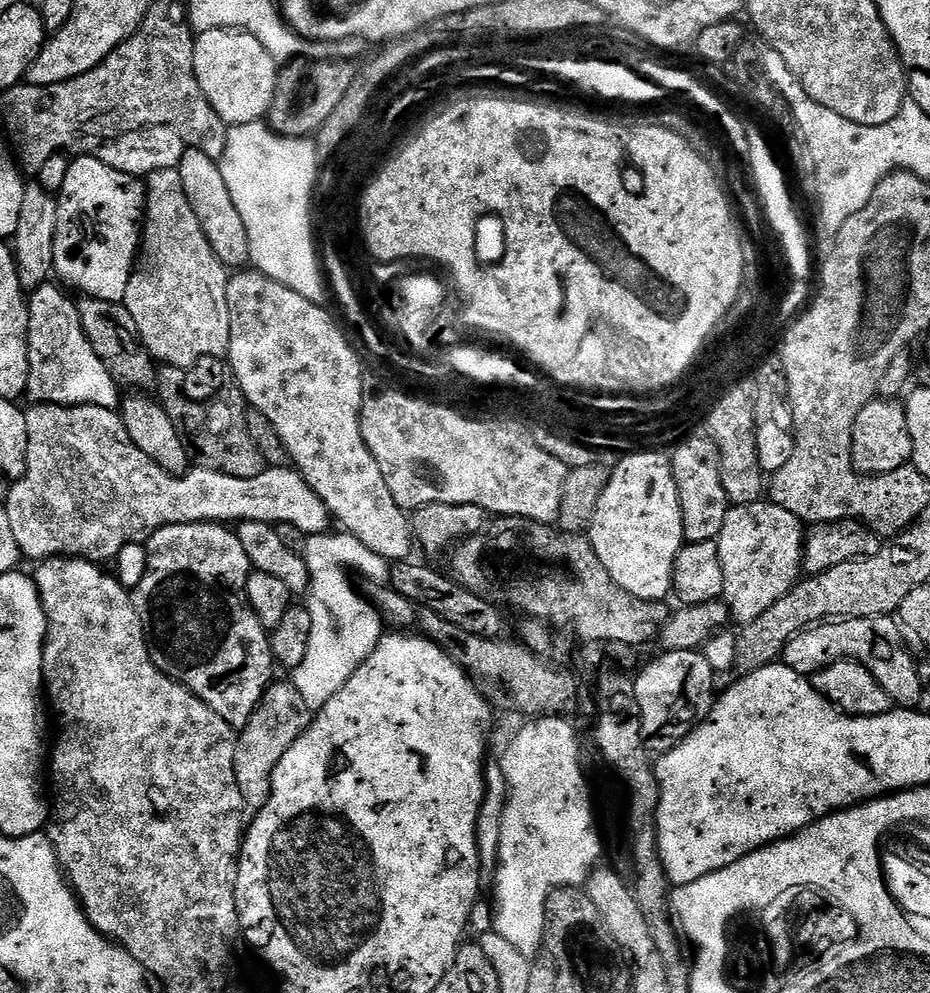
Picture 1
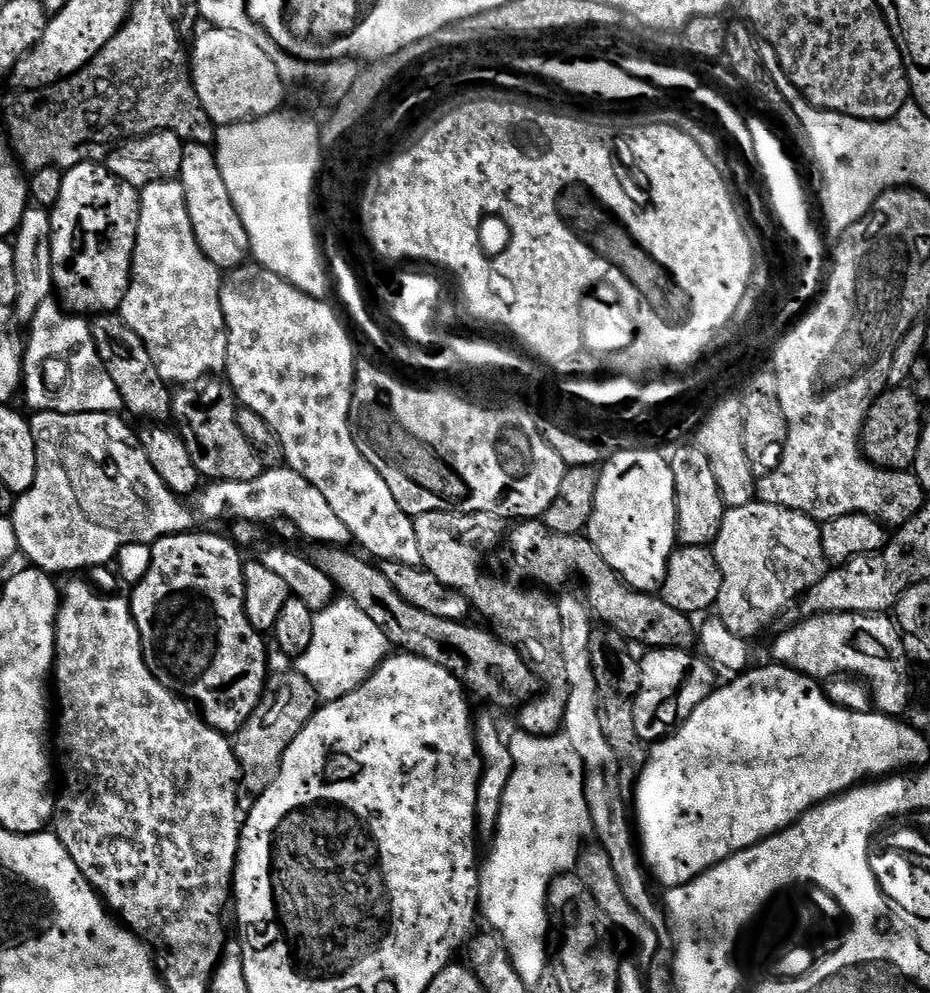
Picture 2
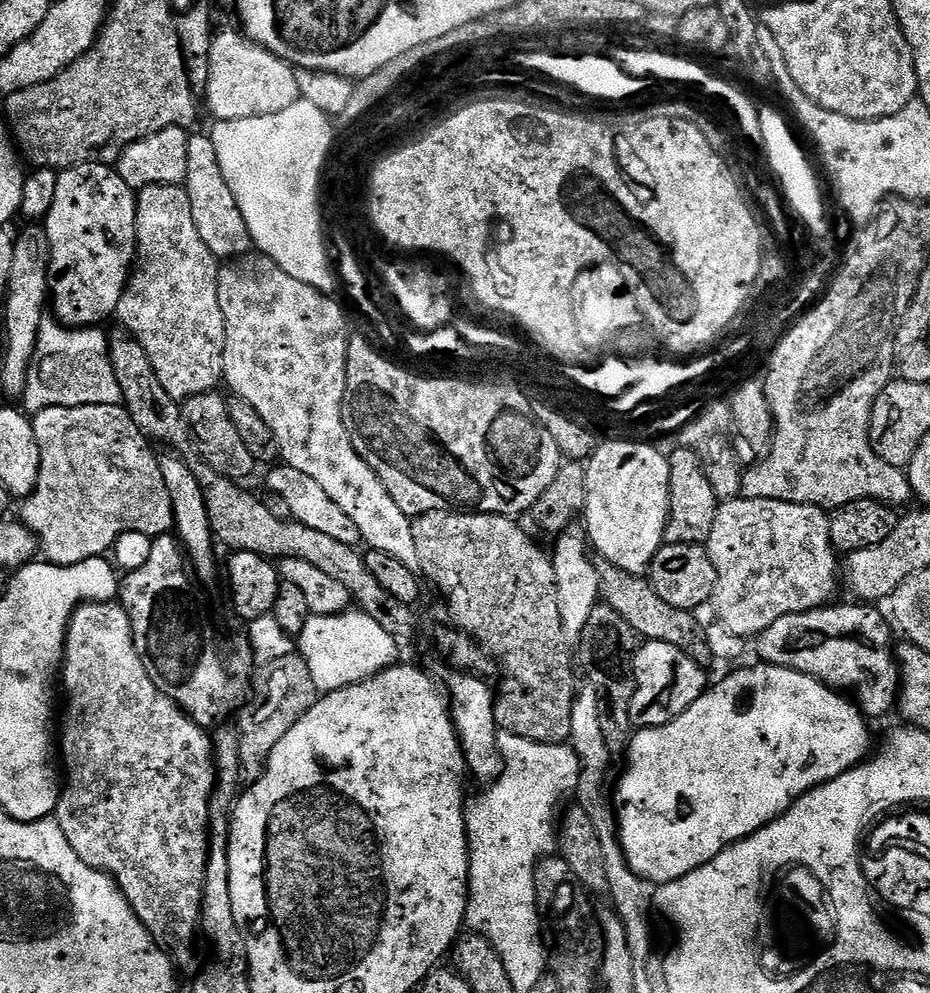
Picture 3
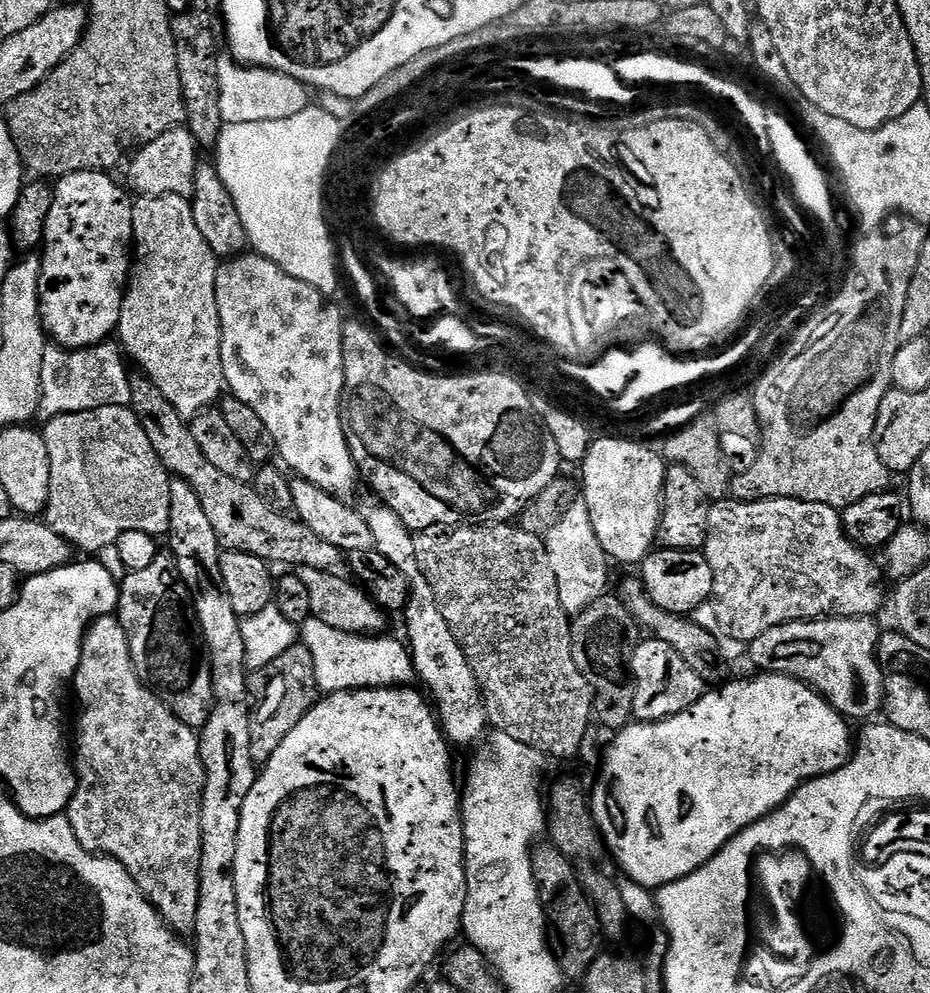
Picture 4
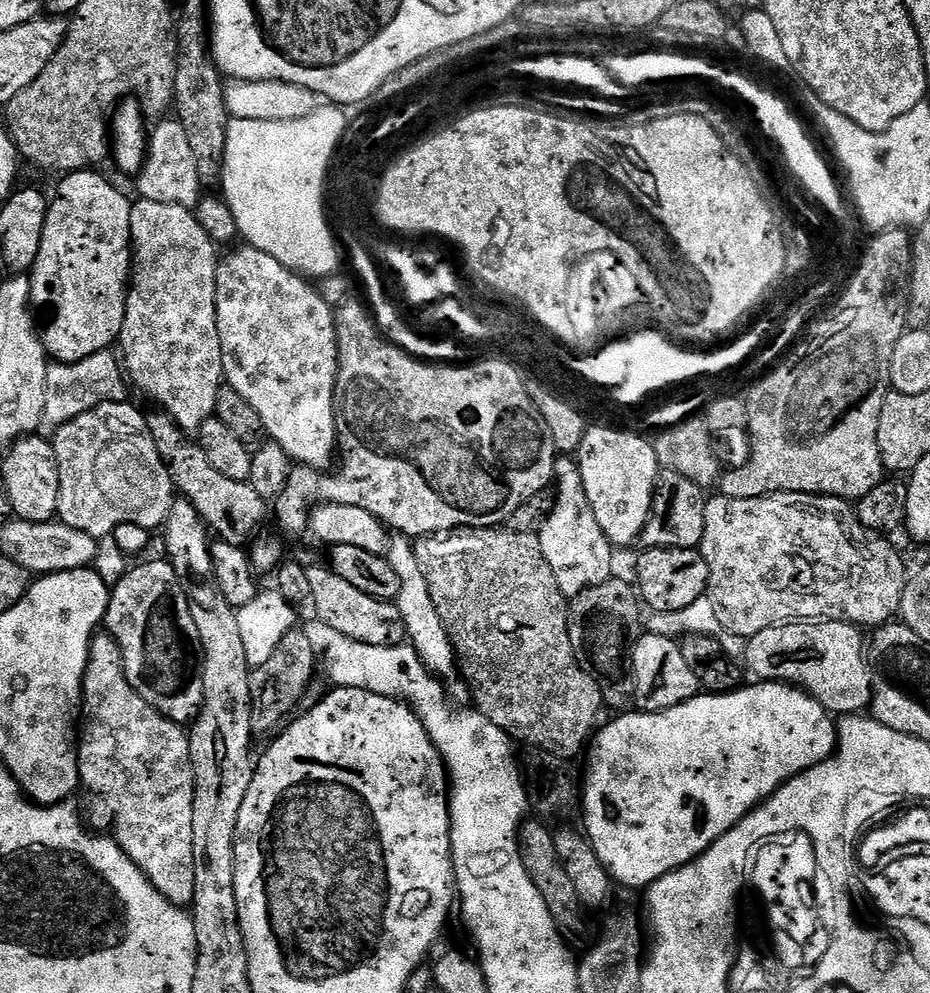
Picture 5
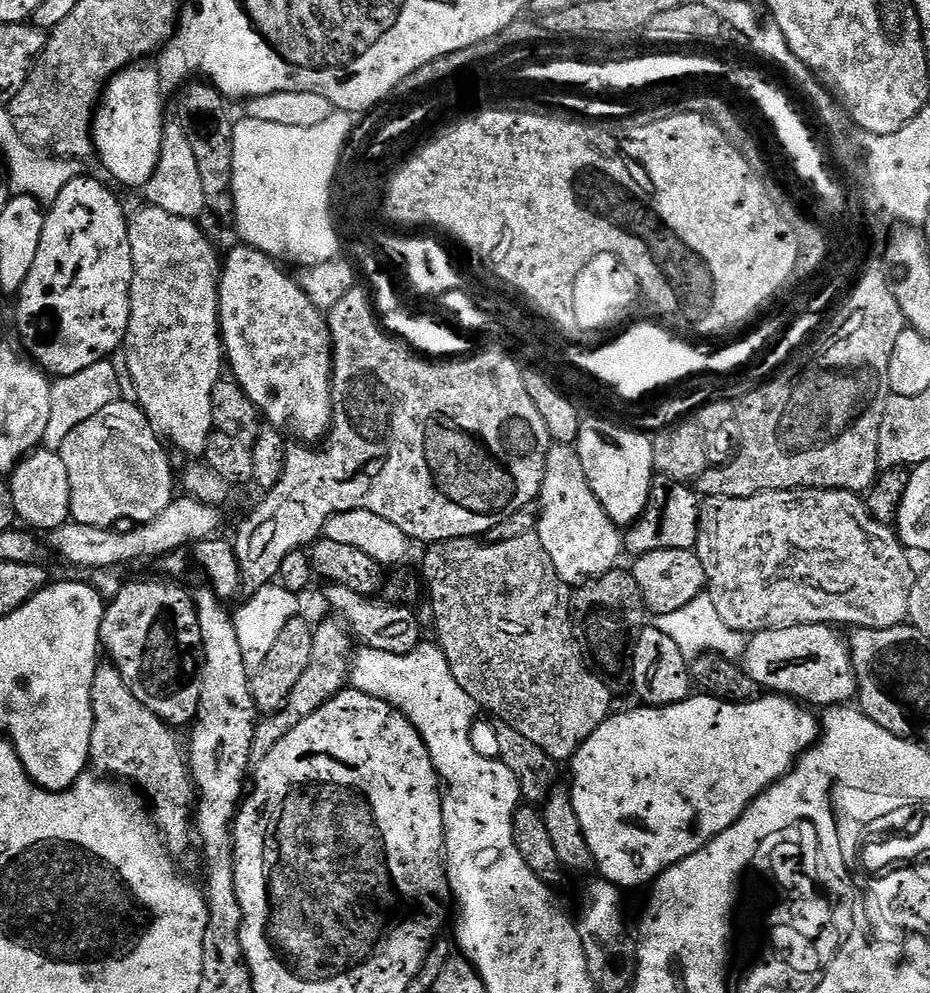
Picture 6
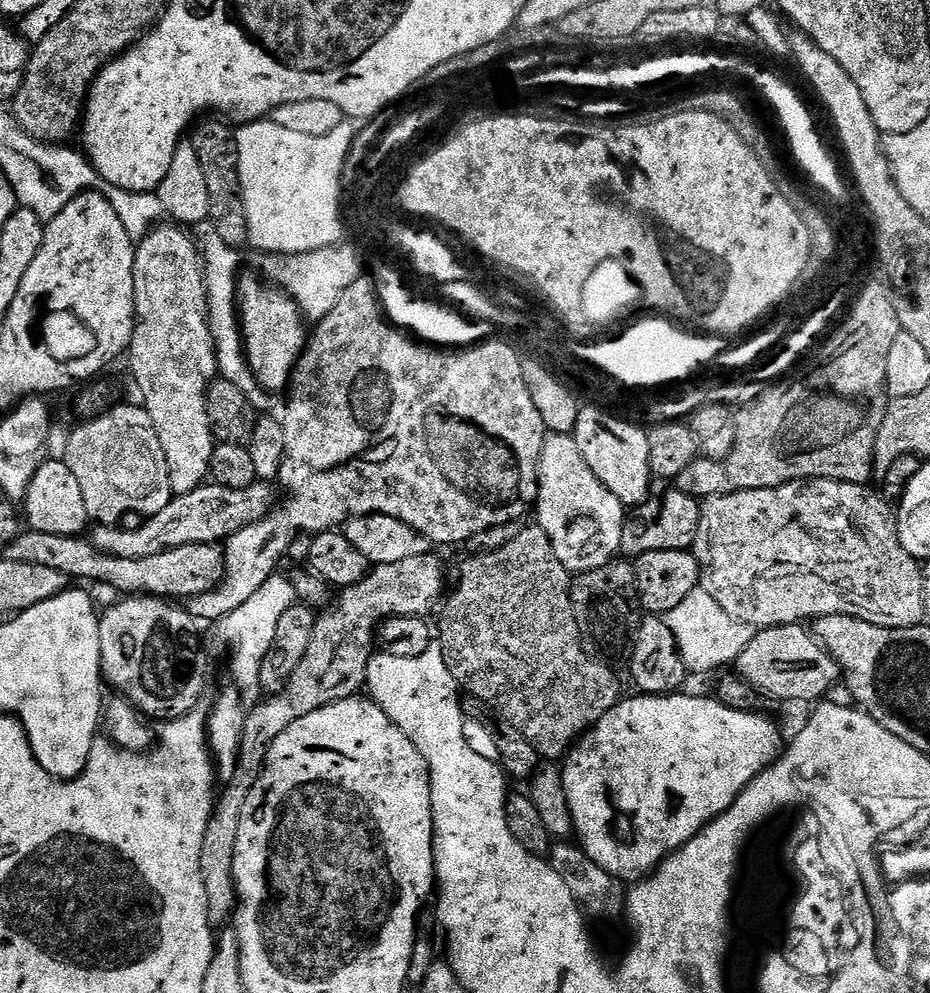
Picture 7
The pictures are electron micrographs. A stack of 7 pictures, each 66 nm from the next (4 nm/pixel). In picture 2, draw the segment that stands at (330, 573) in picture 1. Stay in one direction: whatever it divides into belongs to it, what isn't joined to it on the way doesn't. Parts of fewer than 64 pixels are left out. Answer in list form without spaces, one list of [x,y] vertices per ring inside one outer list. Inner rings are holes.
[[[339,597],[333,599],[331,604],[316,613],[310,646],[307,647],[306,654],[297,659],[296,670],[315,688],[317,697],[321,701],[327,702],[337,700],[358,685],[363,684],[371,676],[372,671],[389,655],[389,652],[390,645],[386,634],[382,634],[382,630],[371,621],[370,616],[364,610],[358,609],[358,606],[350,599]]]

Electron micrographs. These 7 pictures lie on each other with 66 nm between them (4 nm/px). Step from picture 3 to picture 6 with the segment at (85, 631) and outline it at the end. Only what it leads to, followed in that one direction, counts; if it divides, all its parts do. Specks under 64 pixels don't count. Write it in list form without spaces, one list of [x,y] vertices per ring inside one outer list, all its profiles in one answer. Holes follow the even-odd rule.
[[[110,662],[101,663],[94,674],[92,705],[94,734],[90,738],[91,767],[96,767],[95,771],[101,777],[135,785],[146,797],[150,815],[160,829],[168,851],[173,854],[186,851],[188,832],[190,836],[194,828],[194,801],[198,793],[192,783],[189,757],[185,749],[184,752],[180,749],[172,733],[175,731],[149,708],[142,706],[134,694],[130,694],[130,686],[126,686],[120,671]]]

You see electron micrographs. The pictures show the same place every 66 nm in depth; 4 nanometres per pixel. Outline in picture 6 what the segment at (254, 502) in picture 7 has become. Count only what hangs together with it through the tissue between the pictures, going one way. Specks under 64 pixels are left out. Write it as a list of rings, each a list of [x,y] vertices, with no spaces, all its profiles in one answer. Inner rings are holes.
[[[189,496],[181,497],[175,497],[162,514],[150,523],[137,525],[129,534],[122,534],[114,528],[69,522],[47,533],[46,540],[62,559],[69,560],[80,568],[112,568],[144,558],[162,558],[170,552],[183,549],[182,546],[186,544],[190,546],[213,539],[222,524],[222,510],[217,505],[206,504]]]

